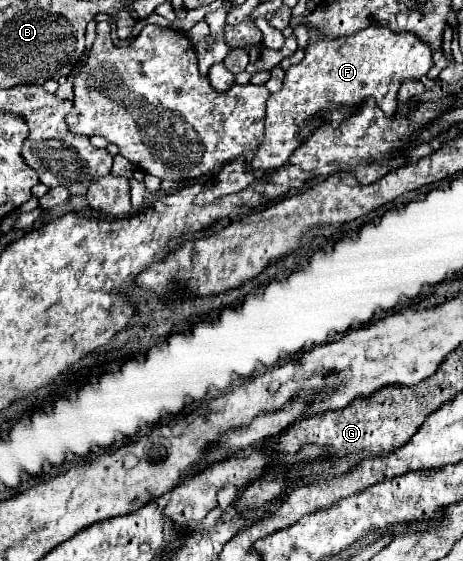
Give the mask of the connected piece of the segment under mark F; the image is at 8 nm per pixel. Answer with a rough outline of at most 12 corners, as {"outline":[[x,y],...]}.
{"outline":[[379,26],[313,32],[267,100],[253,170],[281,168],[369,96],[395,116],[431,48]]}

